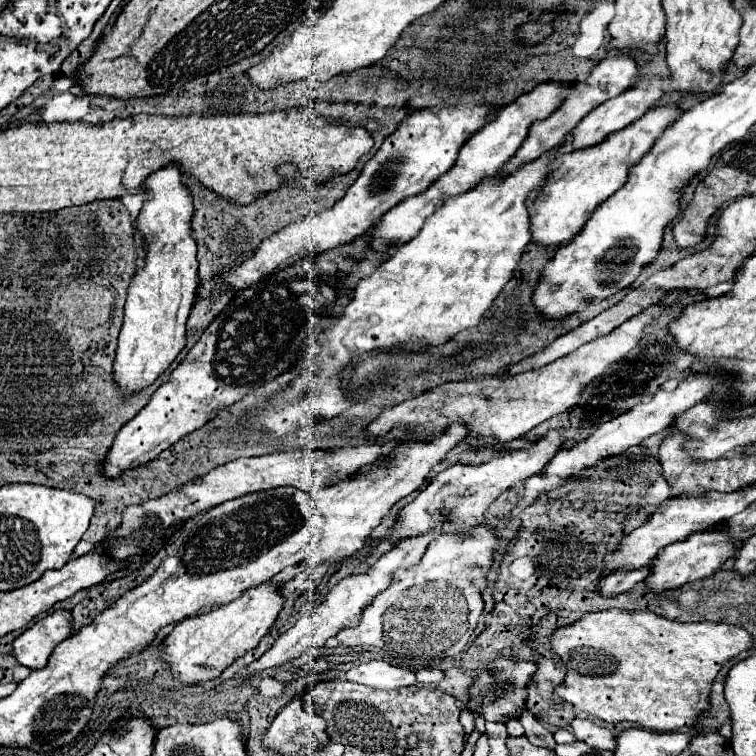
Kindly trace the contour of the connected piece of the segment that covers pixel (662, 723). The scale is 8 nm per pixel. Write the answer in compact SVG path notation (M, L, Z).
M612 608L606 612L586 614L580 622L558 628L552 634L552 648L568 668L564 684L556 688L560 698L604 722L628 720L646 730L670 732L682 726L696 726L698 716L710 708L710 688L720 668L742 650L752 648L752 636L744 628L730 624L684 624L648 610L624 612Z

